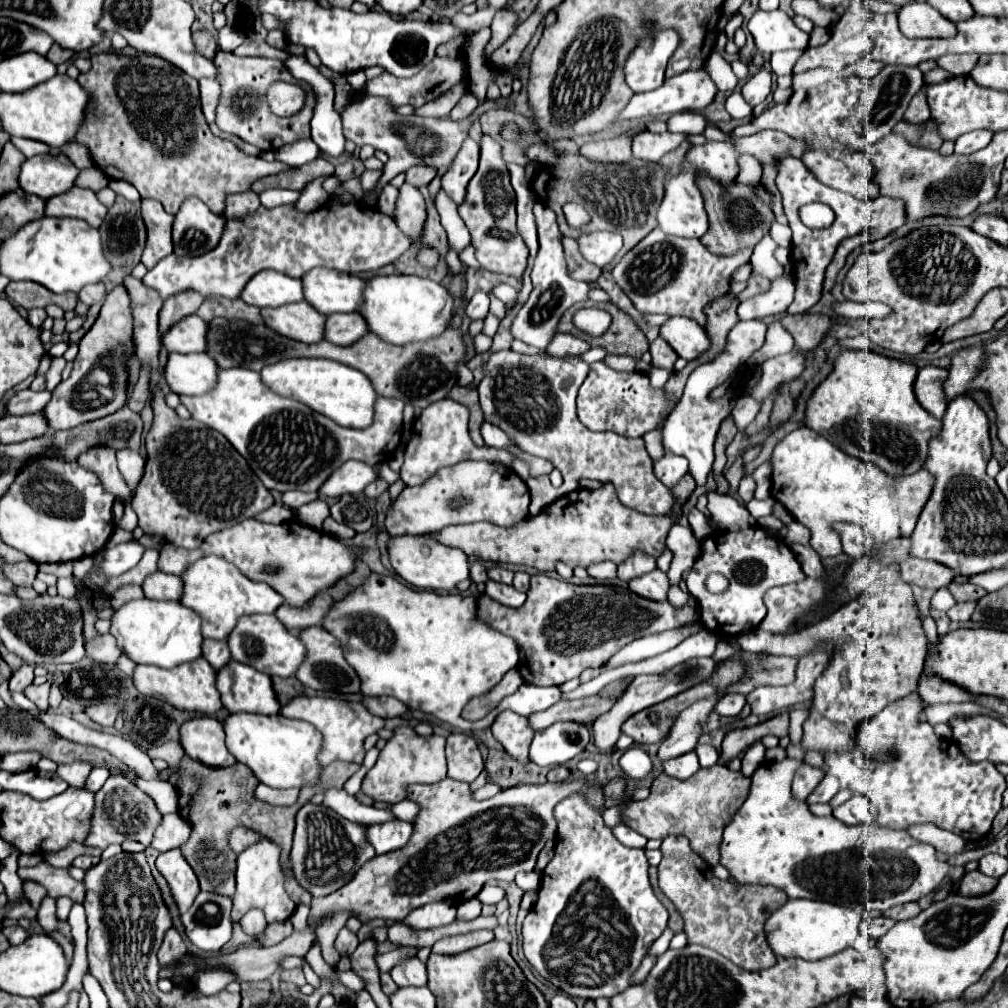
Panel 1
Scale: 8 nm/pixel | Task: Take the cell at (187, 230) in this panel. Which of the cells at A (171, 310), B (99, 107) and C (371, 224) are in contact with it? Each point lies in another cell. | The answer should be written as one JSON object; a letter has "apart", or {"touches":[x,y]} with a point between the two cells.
{"A":"apart","B":{"touches":[201,200]},"C":{"touches":[207,251]}}

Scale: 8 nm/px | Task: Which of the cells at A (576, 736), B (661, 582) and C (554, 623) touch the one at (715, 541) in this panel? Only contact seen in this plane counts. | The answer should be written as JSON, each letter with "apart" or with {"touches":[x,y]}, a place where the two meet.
{"A":"apart","B":"apart","C":{"touches":[697,605]}}

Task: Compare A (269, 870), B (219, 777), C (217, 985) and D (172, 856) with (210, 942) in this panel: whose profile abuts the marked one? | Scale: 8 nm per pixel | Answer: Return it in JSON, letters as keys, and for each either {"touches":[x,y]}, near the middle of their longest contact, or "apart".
{"A":{"touches":[231,910]},"B":{"touches":[216,893]},"C":"apart","D":{"touches":[192,904]}}

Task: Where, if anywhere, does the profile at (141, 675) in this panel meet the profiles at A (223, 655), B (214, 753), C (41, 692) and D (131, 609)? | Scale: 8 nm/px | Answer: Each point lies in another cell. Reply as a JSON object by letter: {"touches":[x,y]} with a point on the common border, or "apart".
{"A":{"touches":[209,663]},"B":{"touches":[205,714]},"C":"apart","D":{"touches":[171,667]}}

